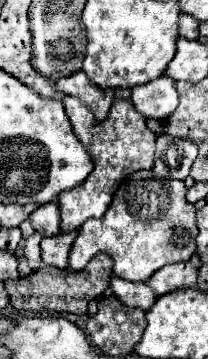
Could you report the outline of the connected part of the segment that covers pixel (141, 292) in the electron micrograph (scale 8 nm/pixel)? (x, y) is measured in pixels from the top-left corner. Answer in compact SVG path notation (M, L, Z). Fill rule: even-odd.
M114 276L110 282L110 288L112 288L112 294L128 308L140 308L146 312L156 302L156 294L146 282L128 282Z

